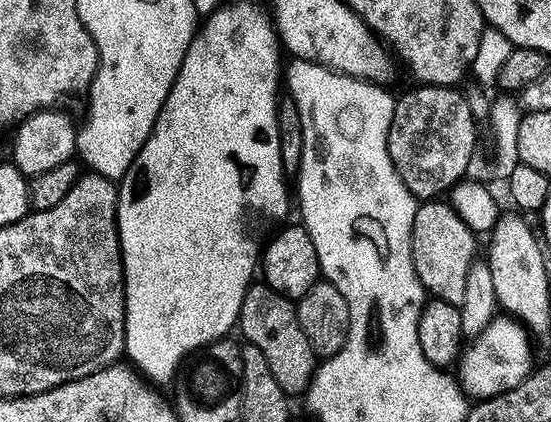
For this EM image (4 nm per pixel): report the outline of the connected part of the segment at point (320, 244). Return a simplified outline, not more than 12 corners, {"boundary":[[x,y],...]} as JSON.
{"boundary":[[292,60],[297,209],[348,314],[418,346],[396,98]]}

